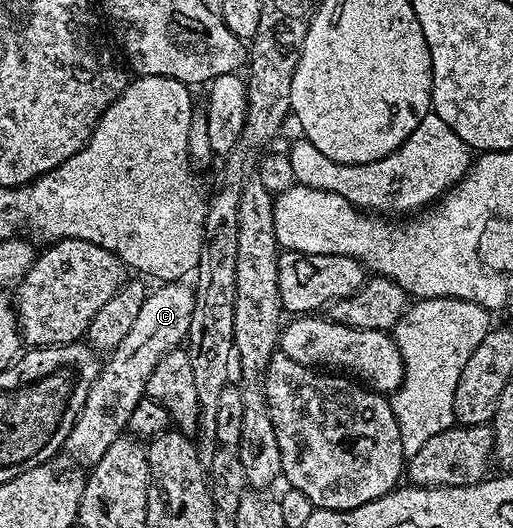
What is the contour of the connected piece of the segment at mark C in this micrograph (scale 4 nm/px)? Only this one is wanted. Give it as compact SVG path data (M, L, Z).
M163 283L155 288L159 289L152 288L141 303L141 311L137 311L137 319L129 335L125 335L125 339L121 339L118 347L111 350L102 362L99 377L89 391L89 399L85 399L85 407L81 407L77 423L73 423L73 431L69 431L65 453L75 460L72 462L76 466L96 465L101 455L109 451L109 443L126 430L133 407L144 400L145 383L149 375L153 375L153 367L157 367L165 354L186 342L195 302L192 286L187 283Z

